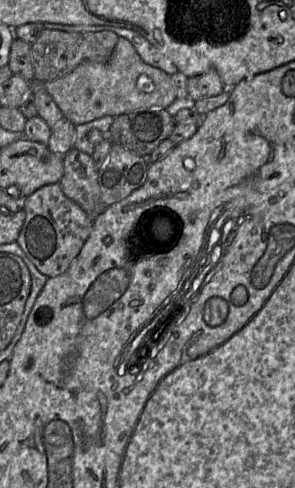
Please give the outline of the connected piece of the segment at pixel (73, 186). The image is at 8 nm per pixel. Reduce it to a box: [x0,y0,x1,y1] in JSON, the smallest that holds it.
[59,148,108,219]

